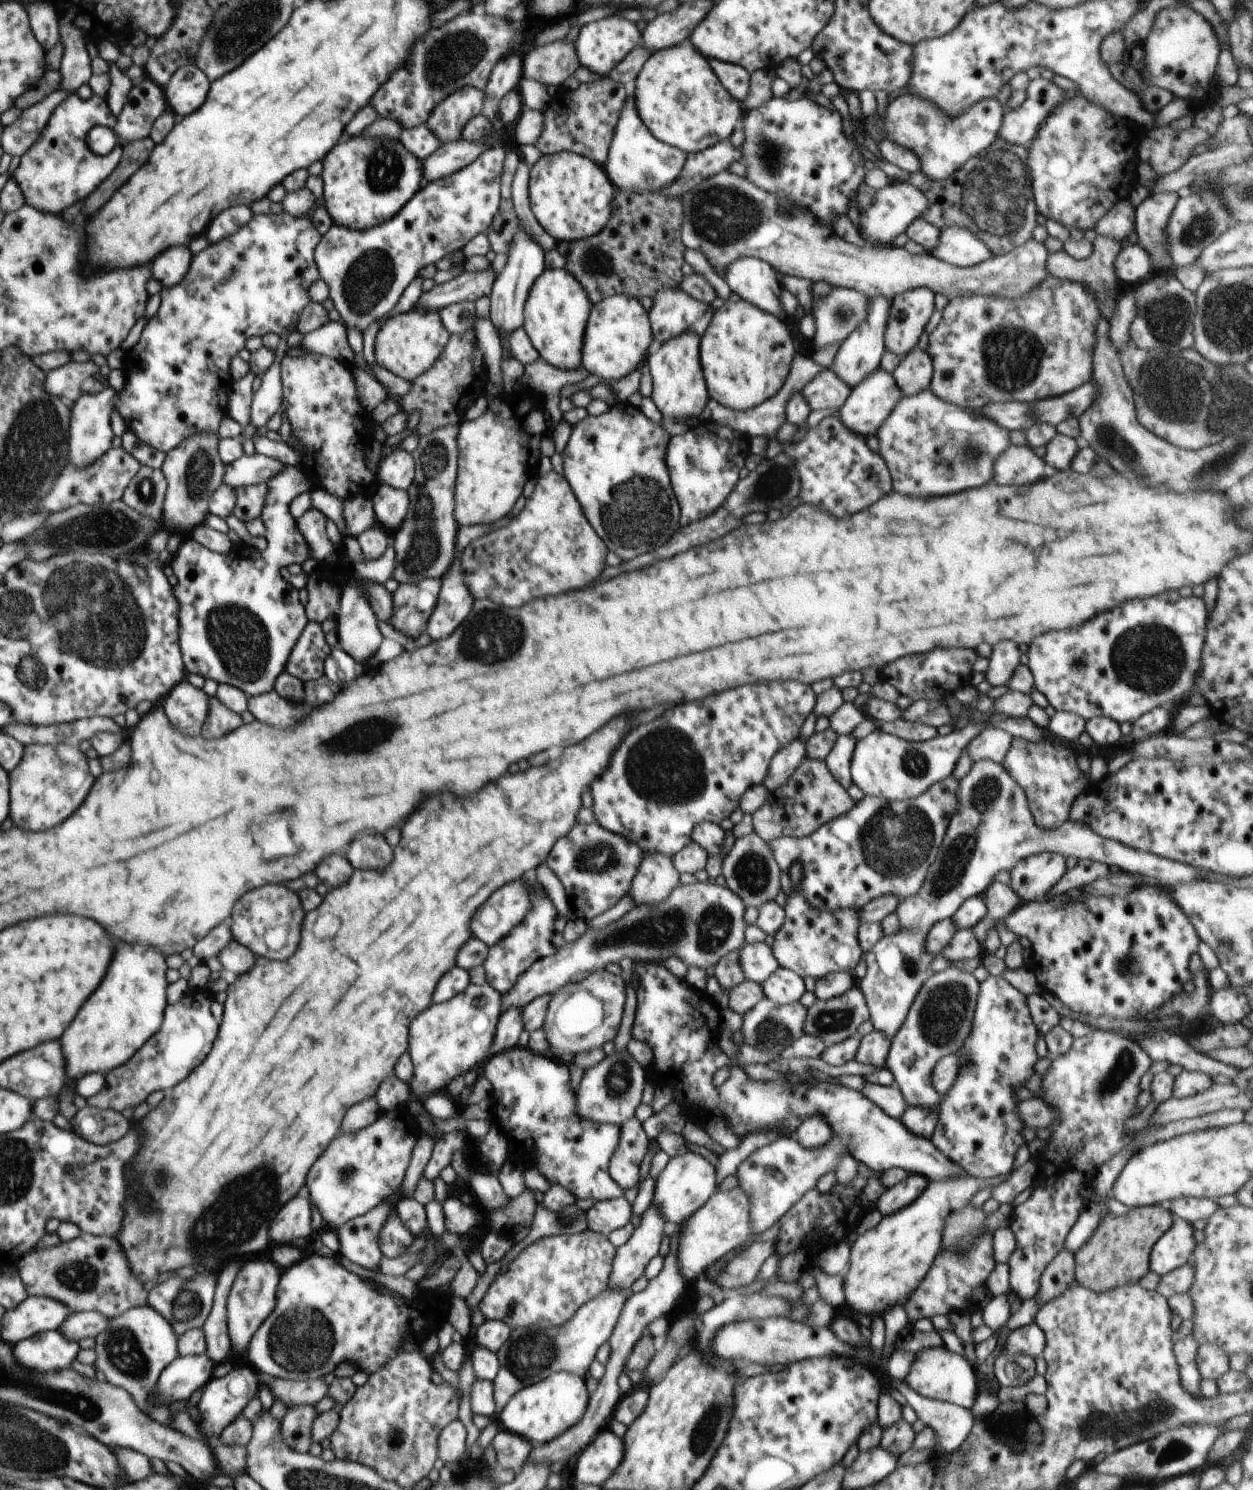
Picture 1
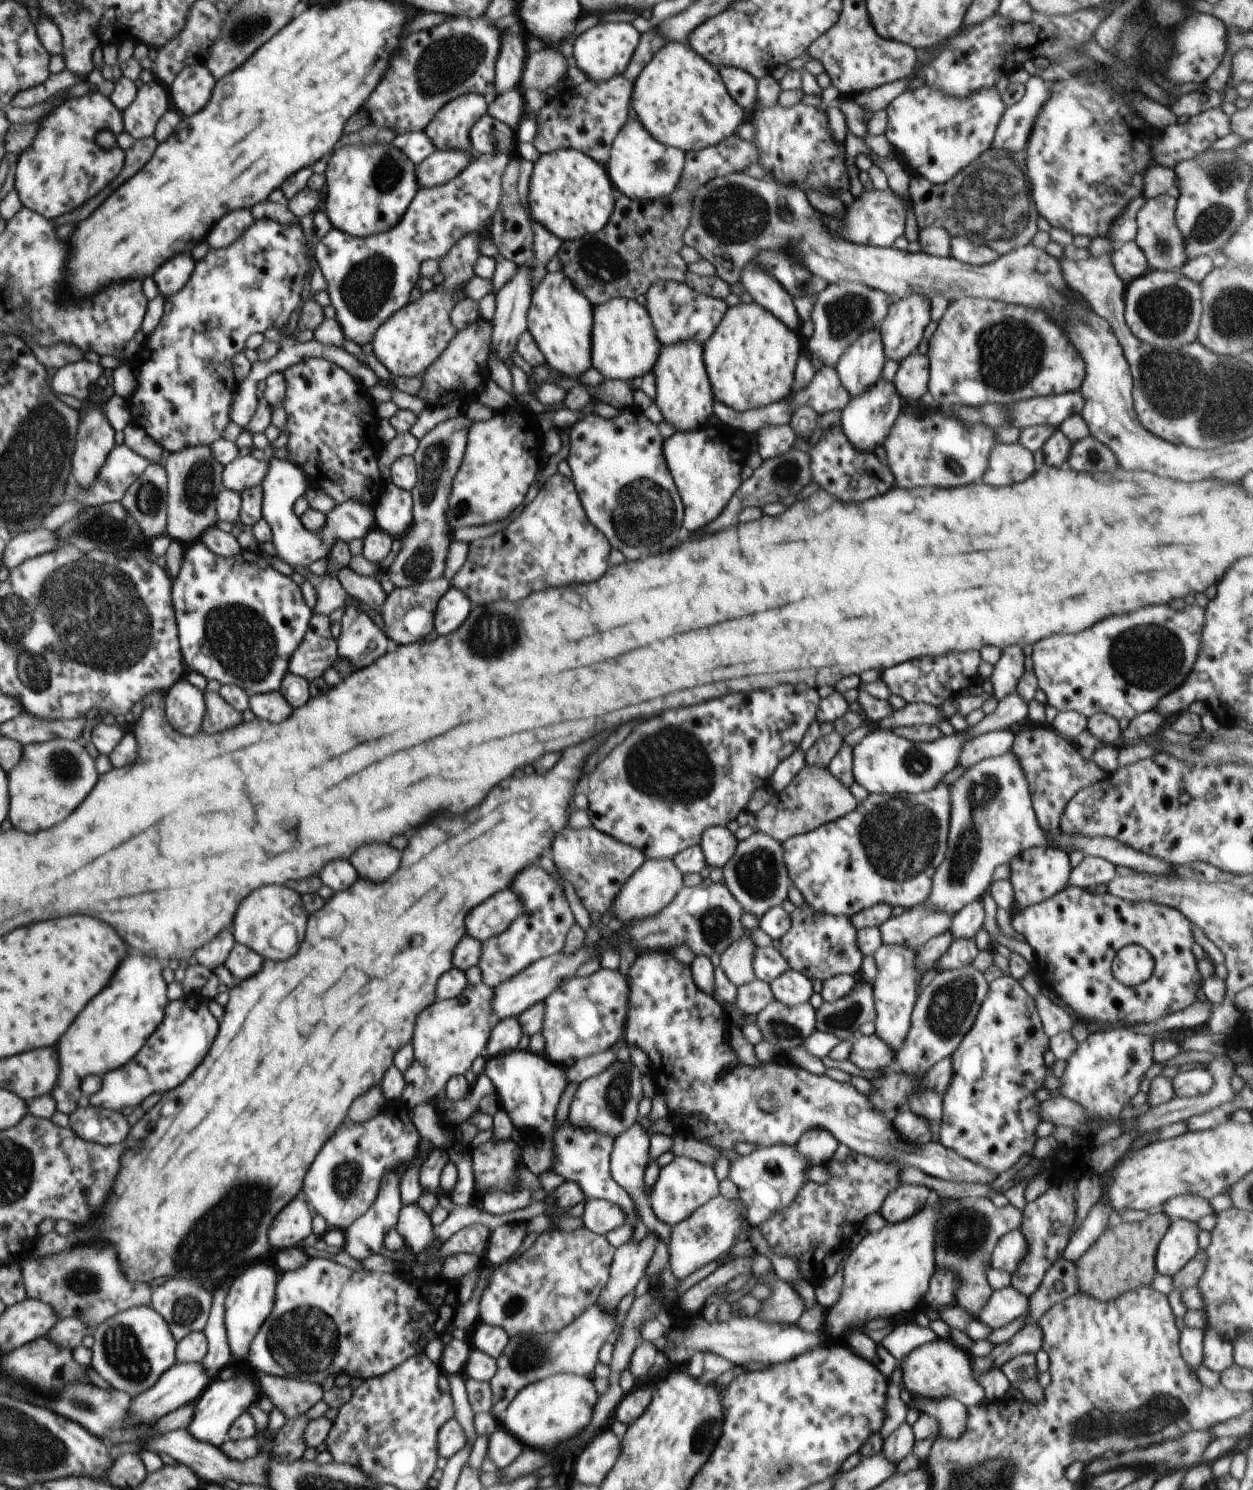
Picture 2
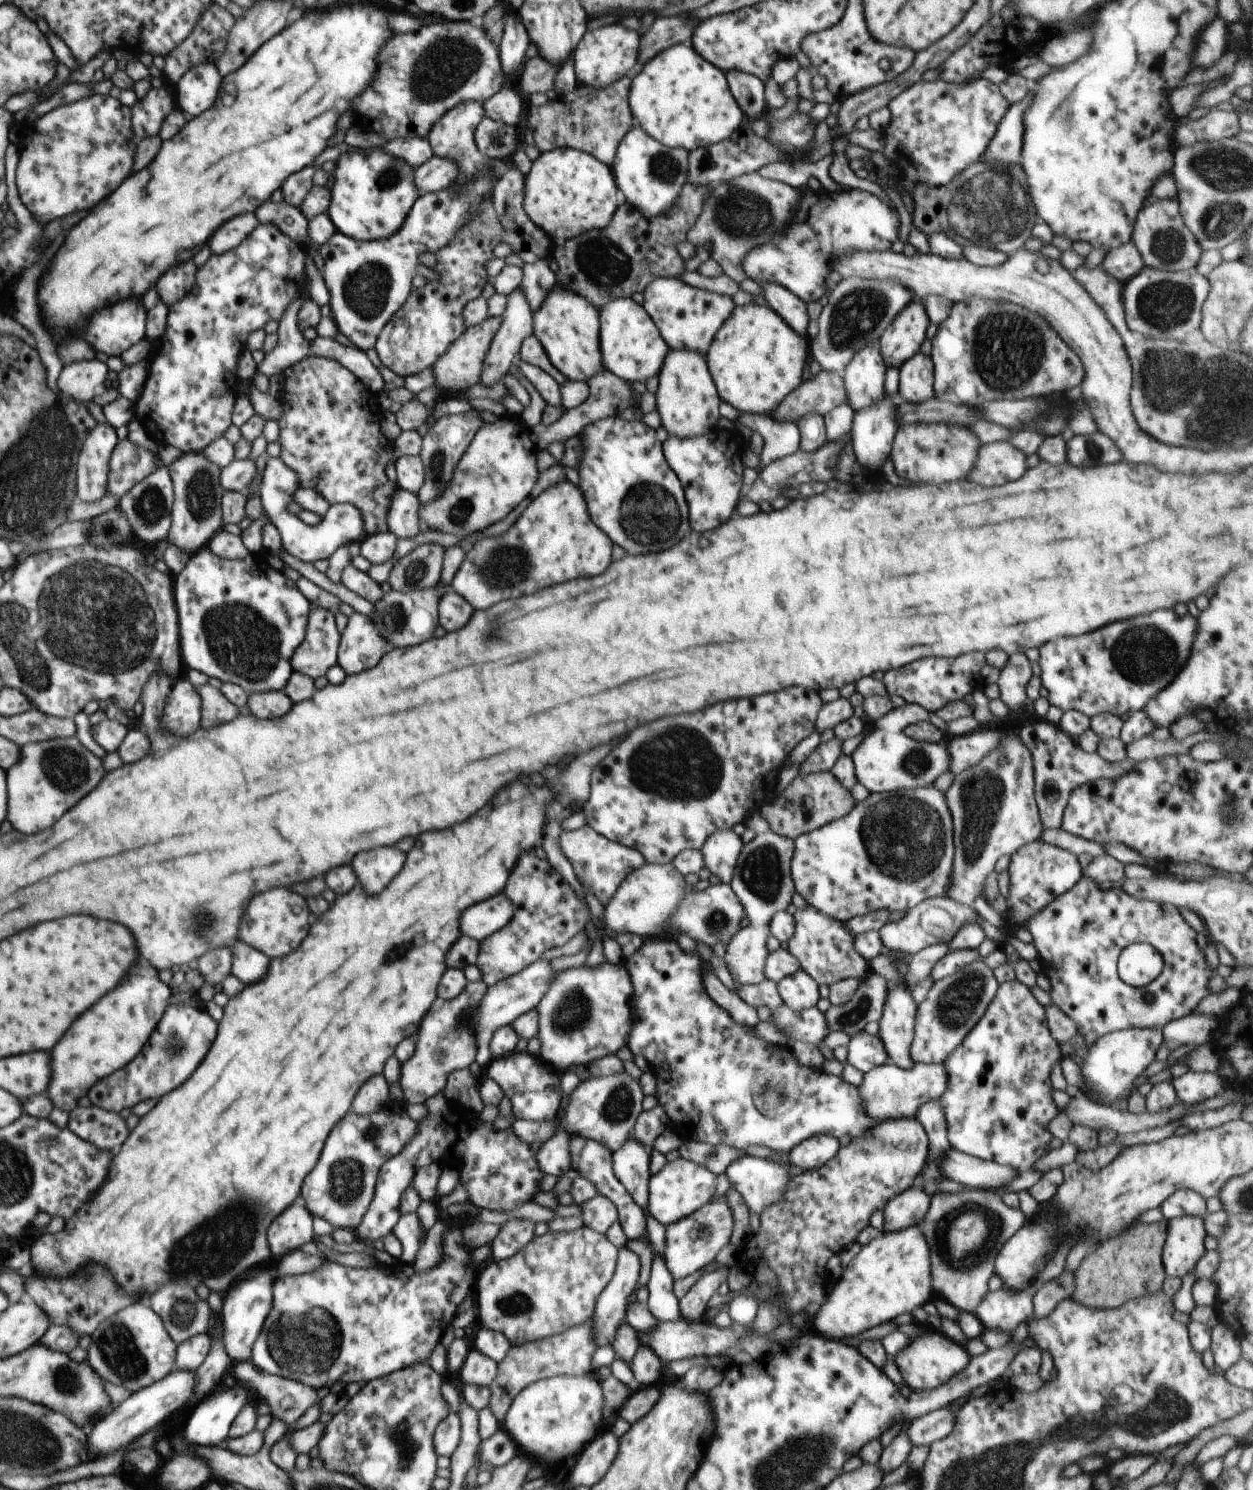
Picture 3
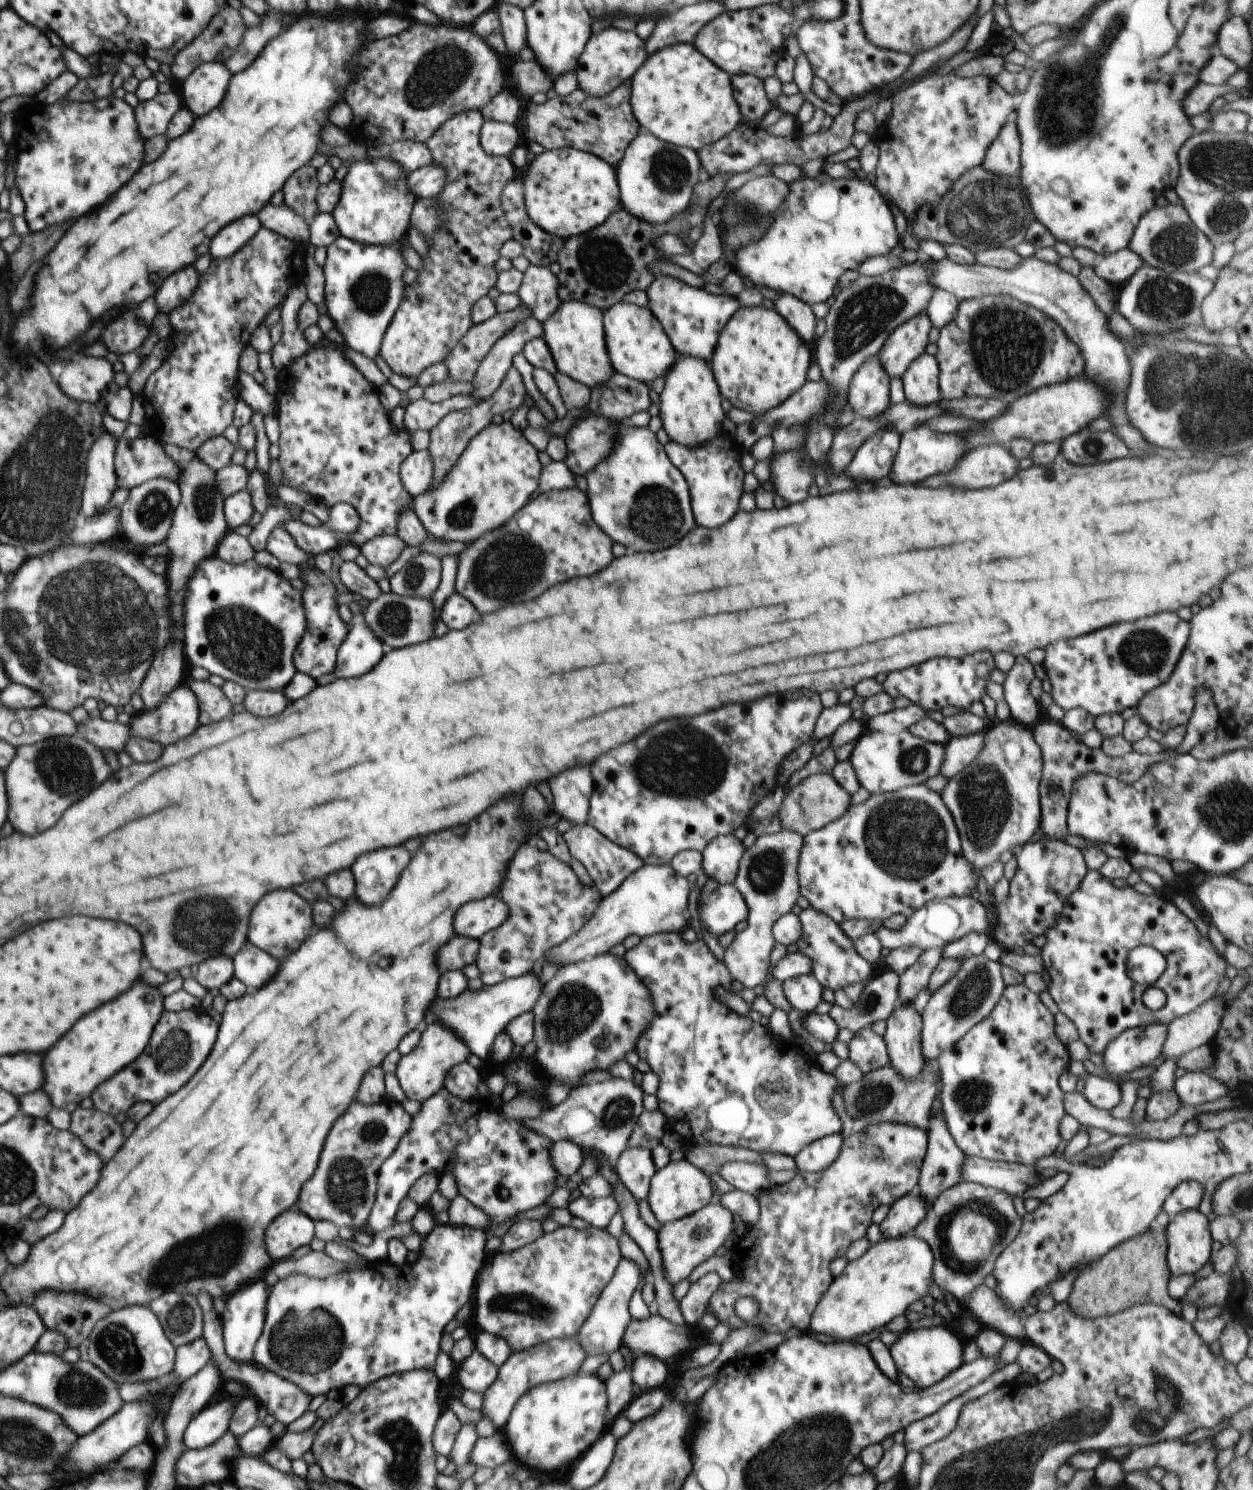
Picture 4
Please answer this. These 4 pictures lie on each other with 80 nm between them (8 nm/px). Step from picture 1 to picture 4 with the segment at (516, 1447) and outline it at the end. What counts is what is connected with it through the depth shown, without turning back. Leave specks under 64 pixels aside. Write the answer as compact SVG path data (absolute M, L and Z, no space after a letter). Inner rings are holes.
M498 1430L491 1438L478 1438L472 1452L470 1452L470 1463L477 1468L496 1469L498 1466L513 1460L512 1456L508 1440L503 1432Z

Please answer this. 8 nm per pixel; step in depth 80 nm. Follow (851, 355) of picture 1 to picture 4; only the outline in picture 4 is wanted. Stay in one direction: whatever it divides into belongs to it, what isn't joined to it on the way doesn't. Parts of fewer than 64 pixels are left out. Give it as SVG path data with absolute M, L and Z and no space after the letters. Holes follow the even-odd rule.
M878 355L862 362L848 388L848 405L856 416L872 419L891 406L889 380Z

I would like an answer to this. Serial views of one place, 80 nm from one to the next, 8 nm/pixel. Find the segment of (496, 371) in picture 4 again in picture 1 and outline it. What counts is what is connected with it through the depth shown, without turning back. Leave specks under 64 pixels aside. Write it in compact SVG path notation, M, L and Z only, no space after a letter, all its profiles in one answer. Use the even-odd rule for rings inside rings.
M518 220L520 224L516 234L510 244L510 250L506 254L506 266L504 270L498 274L492 291L490 292L490 321L492 325L497 329L497 334L502 336L510 336L516 328L521 328L524 324L524 304L526 304L526 298L530 293L532 284L536 281L536 278L544 272L546 266L545 253L542 250L542 246L538 242L534 242L534 238L524 230L522 222Z

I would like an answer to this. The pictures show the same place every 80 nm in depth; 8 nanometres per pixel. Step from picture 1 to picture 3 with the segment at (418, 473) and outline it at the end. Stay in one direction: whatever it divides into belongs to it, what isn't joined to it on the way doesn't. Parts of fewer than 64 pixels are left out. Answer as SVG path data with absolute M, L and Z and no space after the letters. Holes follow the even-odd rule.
M471 409L464 414L442 416L436 420L432 426L428 426L426 436L422 440L422 450L420 451L420 460L424 463L425 476L422 488L416 494L419 506L428 506L428 502L434 502L438 496L447 492L448 484L453 478L454 470L458 466L460 458L466 453L474 436L478 430L485 424L480 418L480 414L475 409ZM436 543L417 546L396 562L387 582L399 592L434 588L441 580L444 552L445 548Z

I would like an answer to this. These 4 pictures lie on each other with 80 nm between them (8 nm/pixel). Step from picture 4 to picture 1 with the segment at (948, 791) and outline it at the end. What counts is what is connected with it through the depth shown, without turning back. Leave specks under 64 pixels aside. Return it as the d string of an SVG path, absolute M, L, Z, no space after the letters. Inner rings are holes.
M992 760L977 761L972 764L972 768L966 776L960 781L960 790L958 790L959 807L956 814L952 816L948 829L944 834L944 840L940 846L940 854L936 856L933 863L928 866L926 876L924 876L924 884L920 886L920 890L914 896L904 898L898 904L898 914L896 908L896 916L900 920L900 930L896 934L883 934L882 938L866 952L866 976L860 979L860 990L866 998L866 1006L870 1012L870 1021L874 1025L874 1029L882 1032L888 1039L894 1038L902 1026L902 1022L906 1020L906 1016L910 1011L910 1006L914 1002L914 998L922 989L924 982L934 976L934 974L946 970L946 968L958 968L964 972L971 972L977 967L982 967L982 959L984 953L974 956L971 960L946 960L944 954L930 954L926 950L926 937L930 930L939 921L952 918L962 906L962 902L972 898L972 896L983 896L986 890L994 882L994 877L1001 871L1012 870L1020 860L1034 856L1034 854L1042 854L1042 852L1062 854L1066 859L1068 857L1078 859L1089 859L1102 862L1108 866L1117 866L1124 873L1130 875L1138 875L1147 878L1154 878L1164 885L1174 886L1174 884L1188 884L1188 882L1206 882L1203 873L1198 871L1194 866L1183 864L1171 859L1166 859L1148 852L1143 852L1115 839L1102 838L1095 831L1090 830L1085 823L1070 822L1068 820L1058 829L1041 829L1036 826L1028 806L1027 798L1024 790L1020 788L1020 784L1008 774L1008 770L1002 766L1002 763L992 762Z

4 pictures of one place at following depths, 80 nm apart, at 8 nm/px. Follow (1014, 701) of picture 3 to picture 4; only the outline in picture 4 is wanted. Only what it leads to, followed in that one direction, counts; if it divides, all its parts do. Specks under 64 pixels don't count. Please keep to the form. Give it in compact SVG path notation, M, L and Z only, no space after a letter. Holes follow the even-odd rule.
M1016 657L1014 667L1006 672L1006 680L1002 684L1004 702L1008 704L1011 714L1023 726L1029 727L1046 718L1038 701L1030 694L1029 685L1034 678L1034 666L1028 658Z

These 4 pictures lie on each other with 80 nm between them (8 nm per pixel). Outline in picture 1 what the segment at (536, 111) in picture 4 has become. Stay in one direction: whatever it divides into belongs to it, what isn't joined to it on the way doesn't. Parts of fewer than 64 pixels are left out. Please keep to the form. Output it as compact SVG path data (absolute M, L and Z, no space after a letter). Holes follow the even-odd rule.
M606 77L588 84L580 83L576 90L562 89L551 98L548 109L543 112L544 127L534 146L542 155L570 151L604 167L626 94L620 82Z

